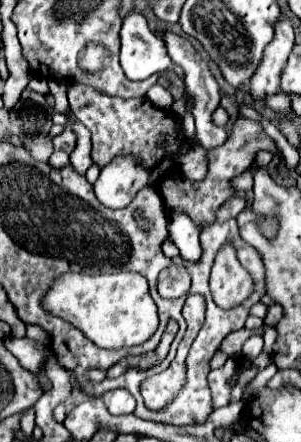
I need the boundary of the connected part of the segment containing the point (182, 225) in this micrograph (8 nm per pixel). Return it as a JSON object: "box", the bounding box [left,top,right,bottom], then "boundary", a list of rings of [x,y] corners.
{"box":[167,212,201,260],"boundary":[[[167,212],[167,228],[169,238],[179,248],[181,256],[185,260],[199,260],[201,256],[201,244],[199,244],[199,228],[197,224],[185,214],[185,212]]]}

